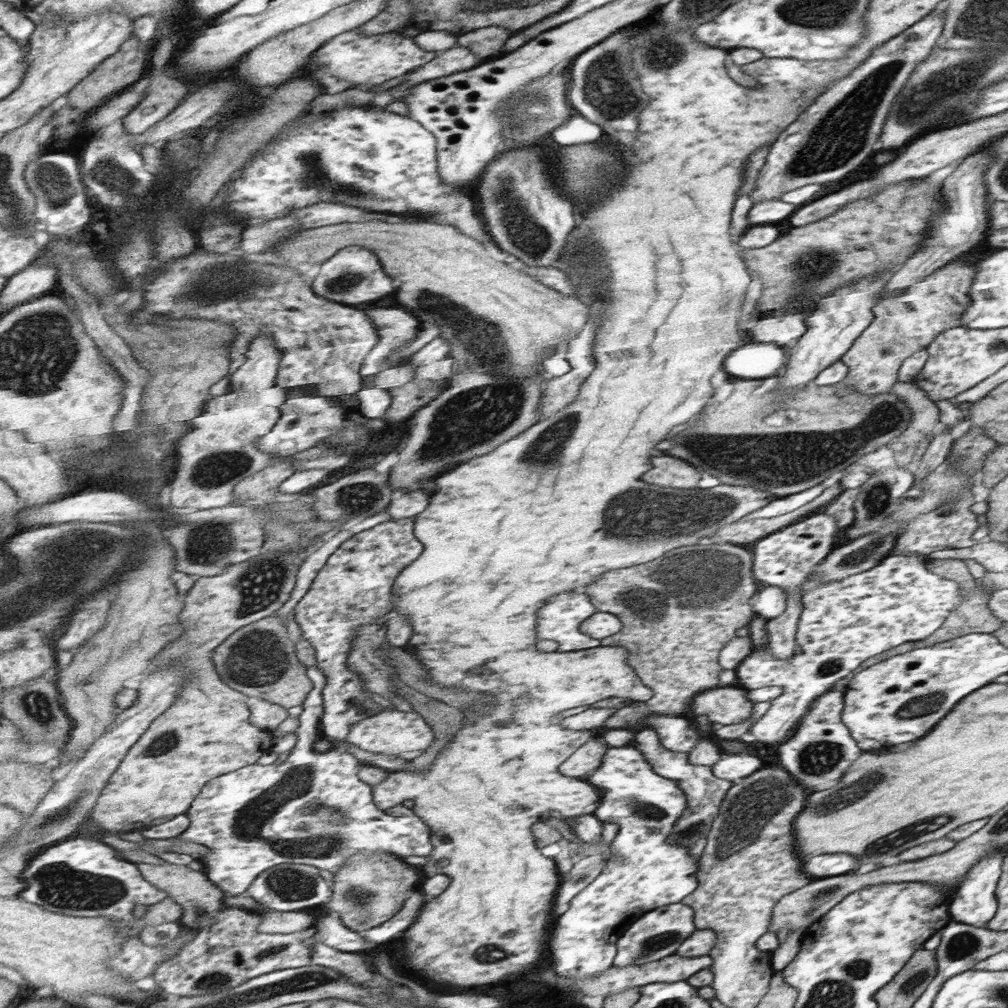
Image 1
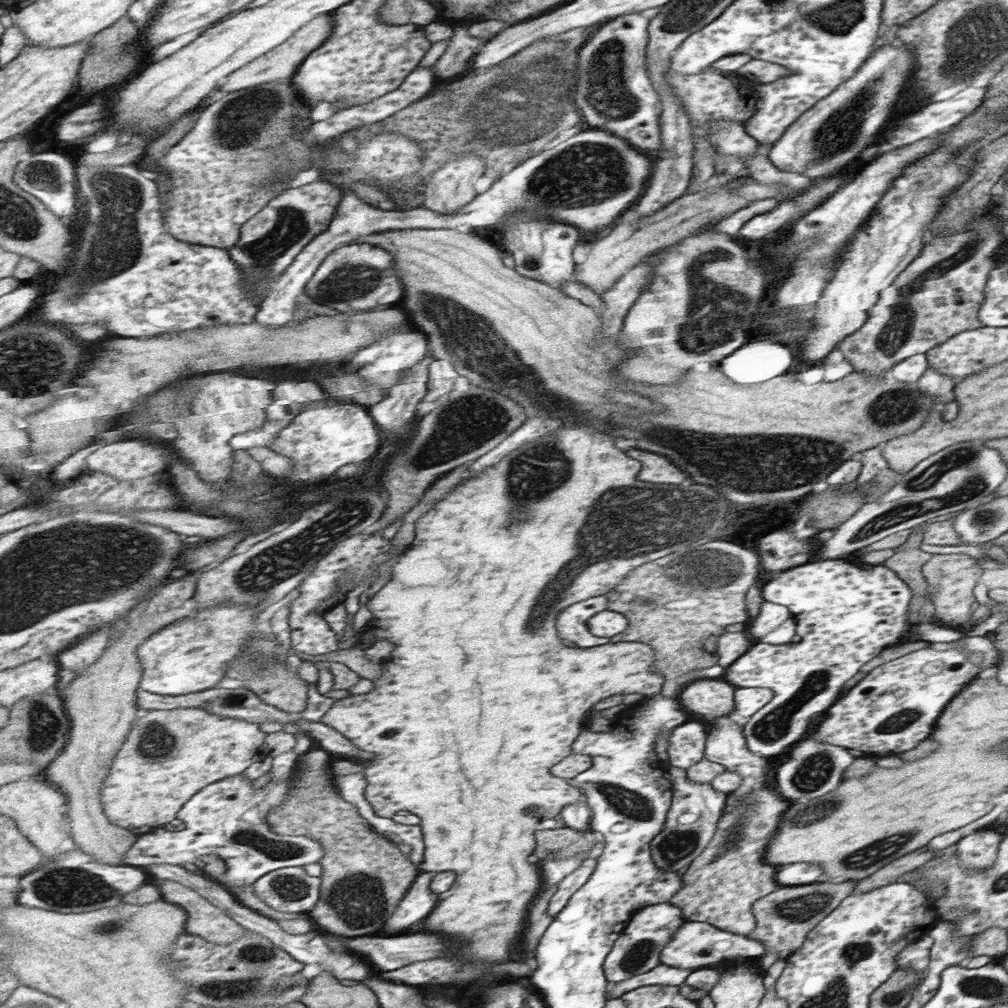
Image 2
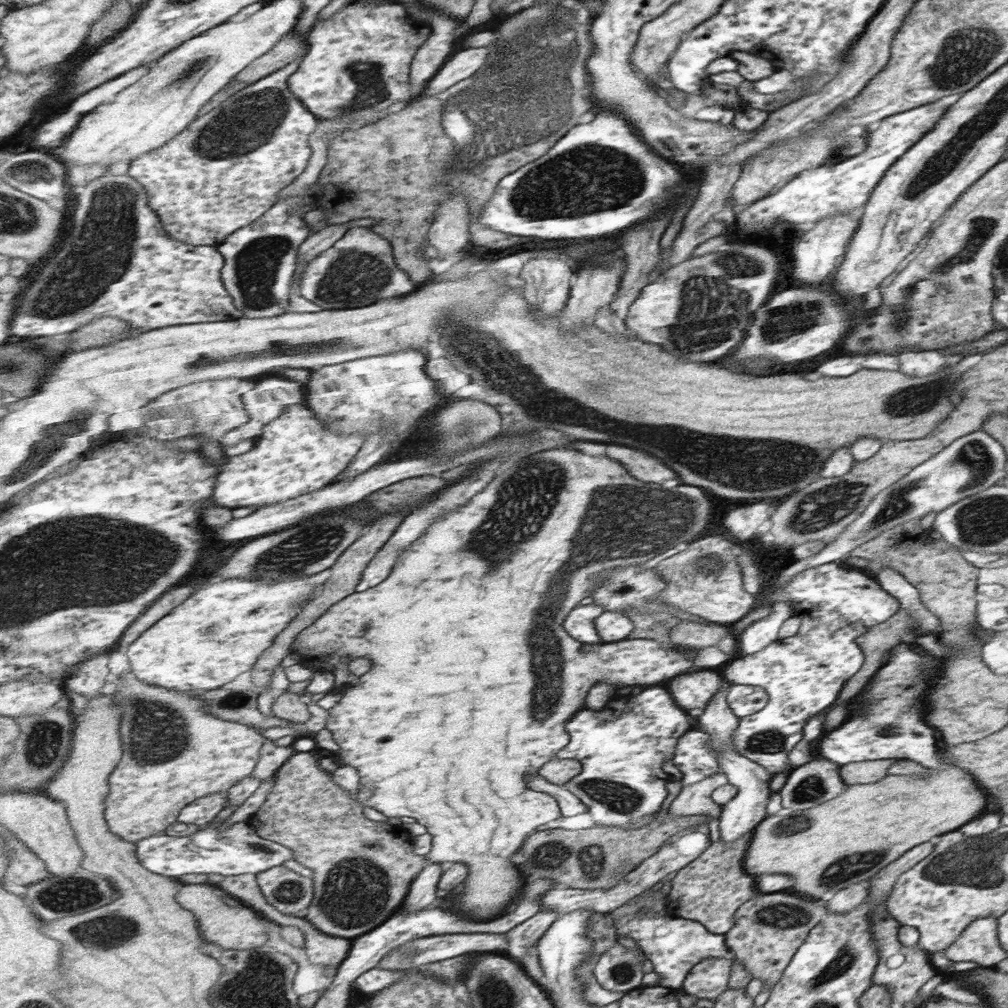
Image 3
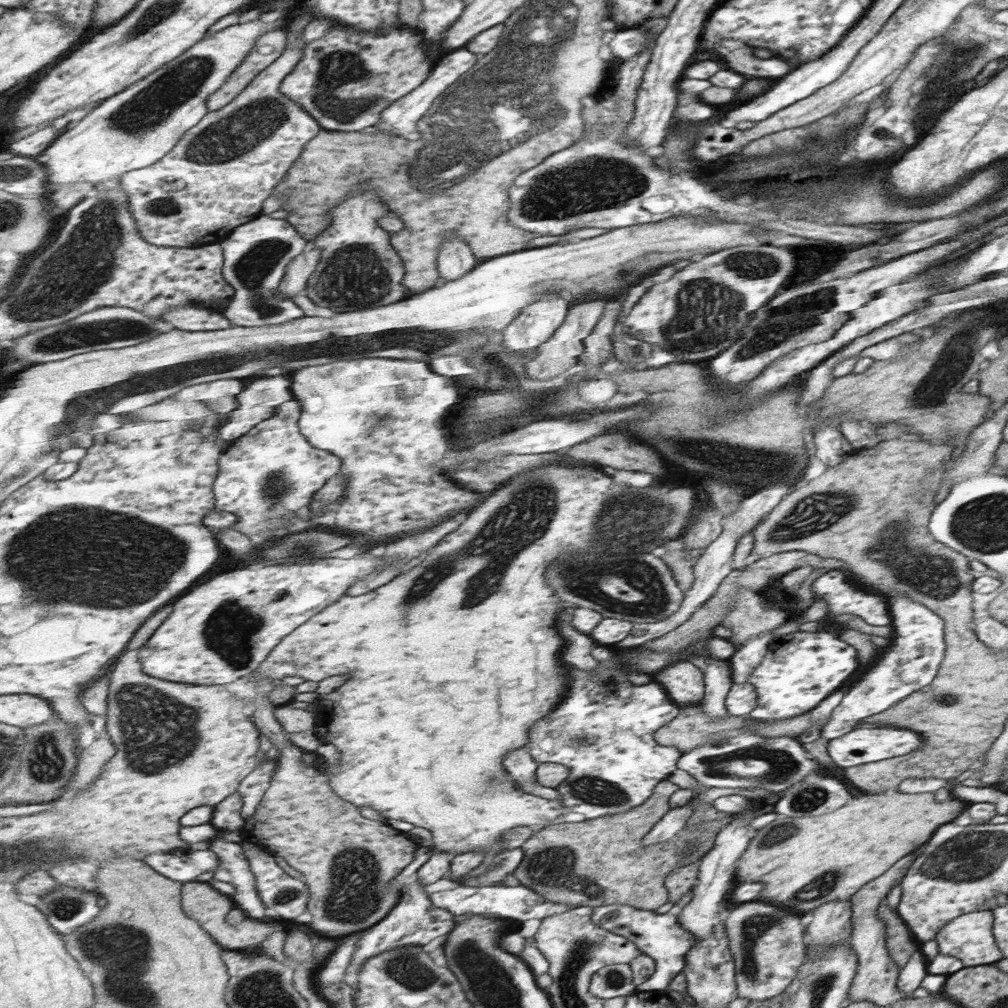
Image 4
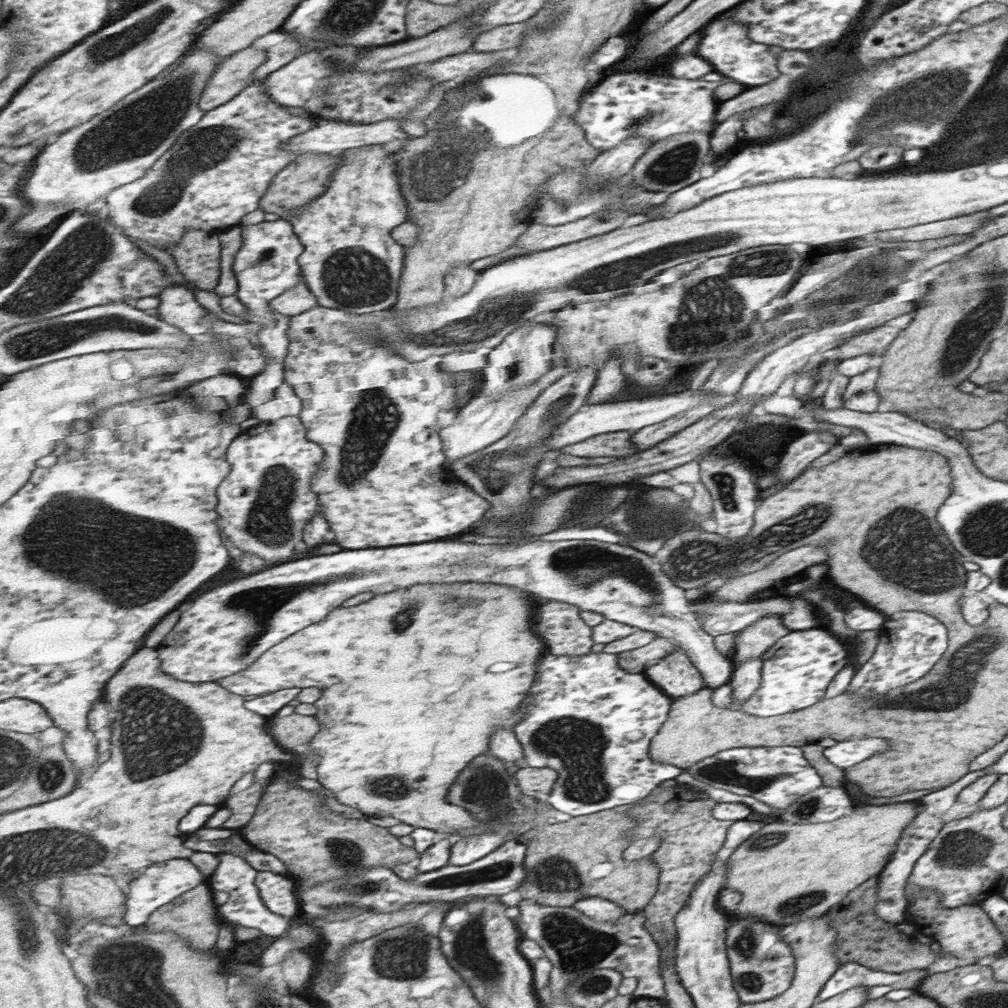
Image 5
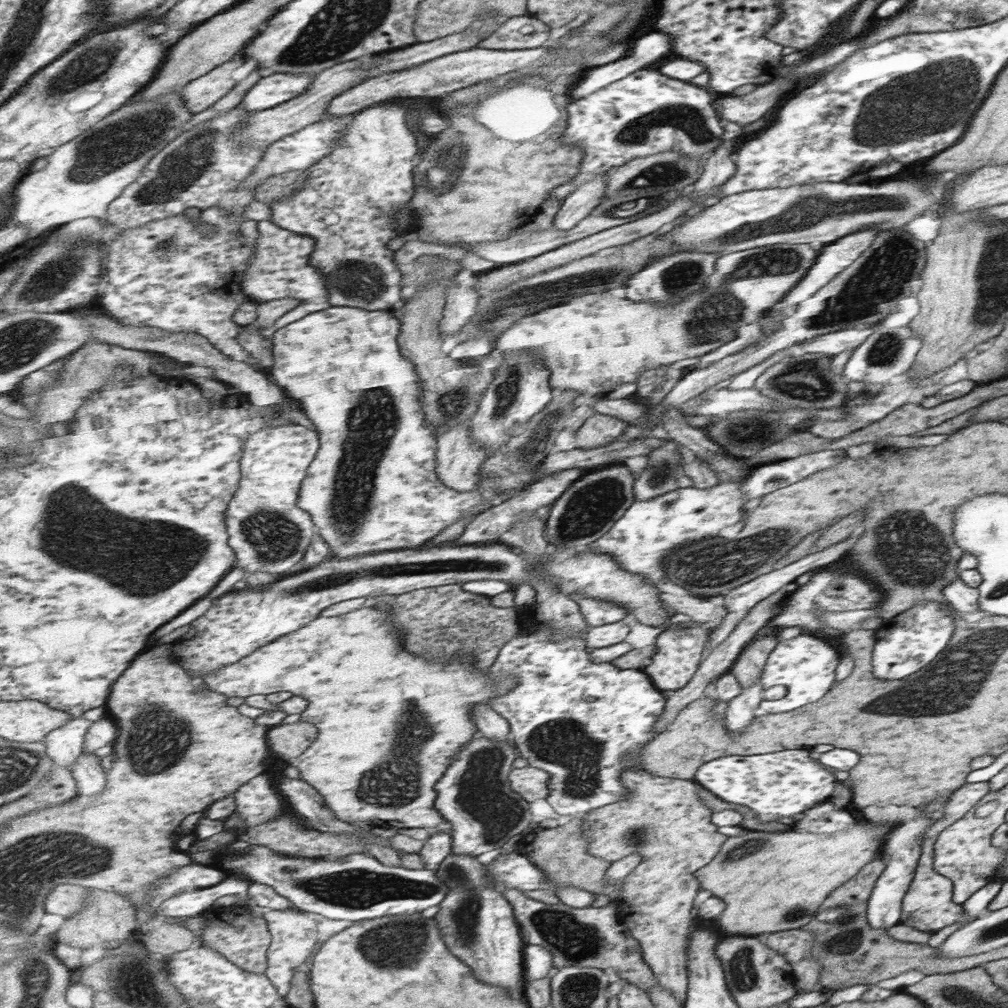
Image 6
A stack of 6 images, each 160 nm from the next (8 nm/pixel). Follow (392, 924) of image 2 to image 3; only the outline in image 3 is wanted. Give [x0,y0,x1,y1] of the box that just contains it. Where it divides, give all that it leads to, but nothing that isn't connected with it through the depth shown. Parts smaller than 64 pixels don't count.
[403,862,445,913]

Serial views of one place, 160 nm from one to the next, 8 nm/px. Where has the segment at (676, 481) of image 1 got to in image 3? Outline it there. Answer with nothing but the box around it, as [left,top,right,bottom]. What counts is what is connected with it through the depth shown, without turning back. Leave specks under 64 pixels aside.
[605,444,675,484]

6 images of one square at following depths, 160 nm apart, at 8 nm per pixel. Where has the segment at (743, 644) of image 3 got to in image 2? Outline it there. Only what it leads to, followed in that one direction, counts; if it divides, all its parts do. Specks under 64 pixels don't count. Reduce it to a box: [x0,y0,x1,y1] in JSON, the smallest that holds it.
[747,601,789,643]

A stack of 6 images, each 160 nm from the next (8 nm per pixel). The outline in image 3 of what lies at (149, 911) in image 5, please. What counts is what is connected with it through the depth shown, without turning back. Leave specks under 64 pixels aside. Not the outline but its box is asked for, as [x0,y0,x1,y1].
[137,792,295,879]

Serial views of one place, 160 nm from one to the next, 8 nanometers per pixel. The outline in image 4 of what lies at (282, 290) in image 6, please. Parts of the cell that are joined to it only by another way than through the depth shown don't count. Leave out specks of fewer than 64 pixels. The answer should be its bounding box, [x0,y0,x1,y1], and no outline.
[221,214,308,442]

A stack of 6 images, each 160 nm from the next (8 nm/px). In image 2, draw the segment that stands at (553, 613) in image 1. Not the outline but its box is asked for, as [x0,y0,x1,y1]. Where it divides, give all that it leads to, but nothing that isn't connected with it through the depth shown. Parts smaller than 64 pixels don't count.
[556,595,607,650]

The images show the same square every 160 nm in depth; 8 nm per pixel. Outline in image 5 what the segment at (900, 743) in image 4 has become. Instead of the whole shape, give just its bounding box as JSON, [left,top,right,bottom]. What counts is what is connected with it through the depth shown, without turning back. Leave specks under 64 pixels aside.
[823,738,889,768]

